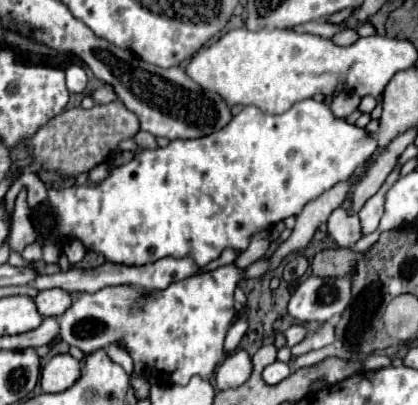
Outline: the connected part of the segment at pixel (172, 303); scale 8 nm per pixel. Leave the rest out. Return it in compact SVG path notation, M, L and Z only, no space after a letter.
M225 265L205 275L191 275L183 281L171 283L167 289L157 293L137 291L129 285L105 287L95 293L81 293L71 303L71 307L61 317L57 317L59 339L69 343L71 347L81 349L85 355L97 349L109 347L111 343L123 345L135 361L135 373L141 373L143 377L151 377L151 381L157 381L157 383L185 385L193 375L209 379L215 367L225 357L223 339L235 319L233 291L237 287L237 281L241 281L241 277L243 277L241 269L235 269L233 265Z

